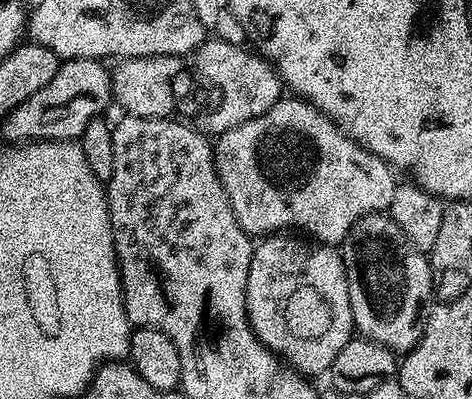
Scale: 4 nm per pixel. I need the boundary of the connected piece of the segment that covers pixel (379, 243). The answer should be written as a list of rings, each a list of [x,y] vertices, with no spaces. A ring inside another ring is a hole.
[[[385,211],[368,213],[355,222],[339,252],[345,261],[354,330],[398,355],[420,345],[423,329],[419,322],[435,289],[430,258],[411,244]]]

